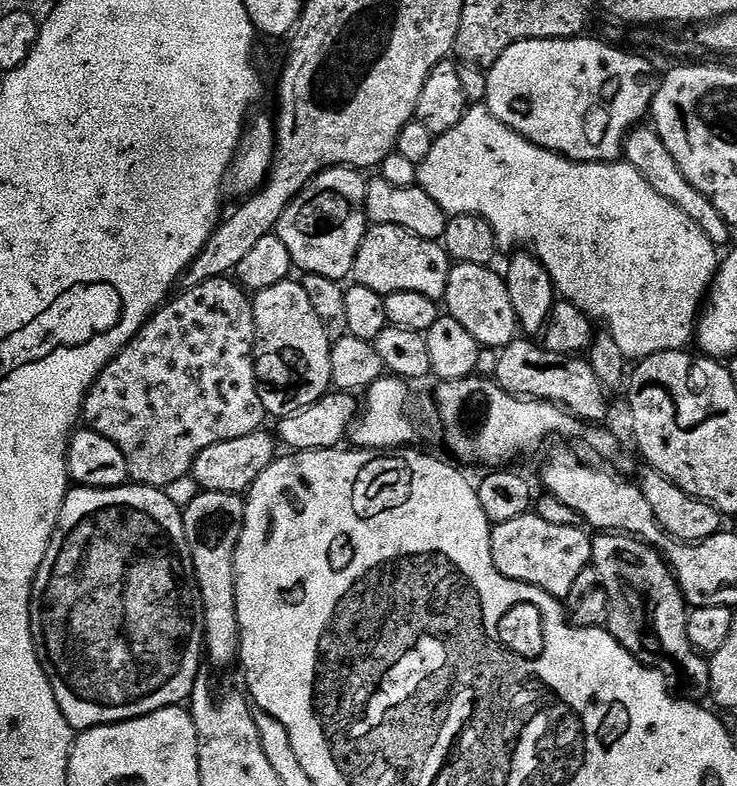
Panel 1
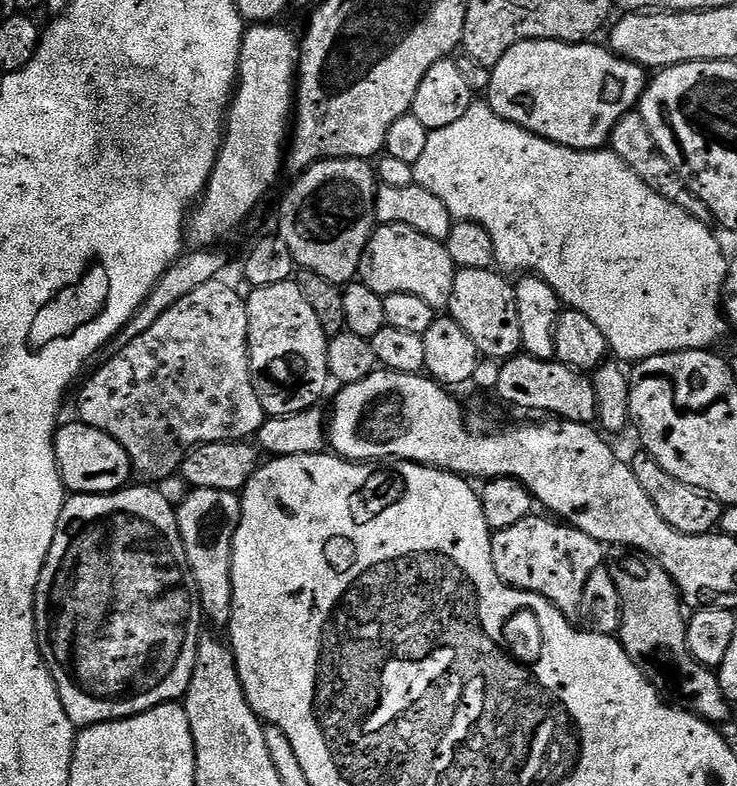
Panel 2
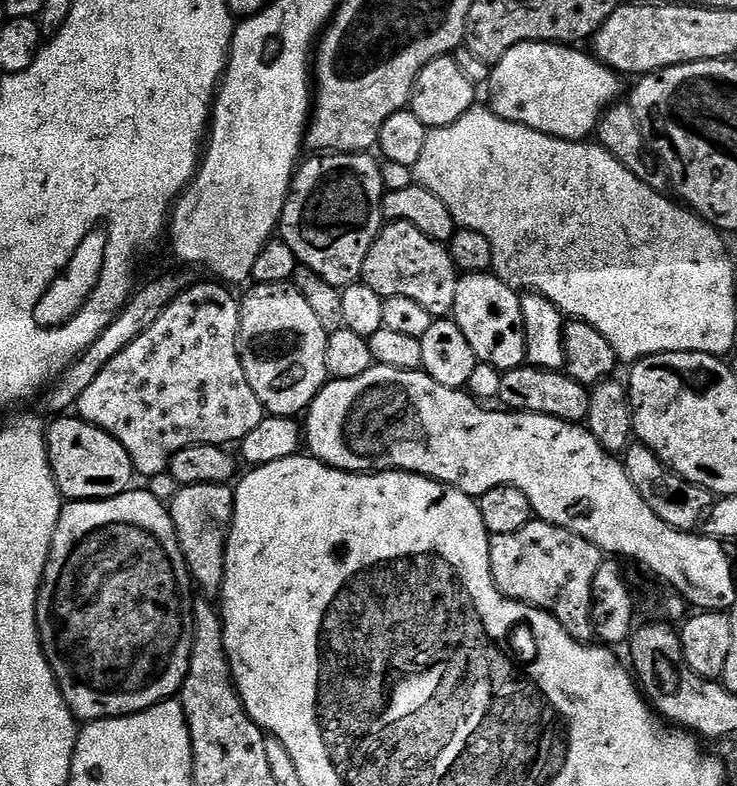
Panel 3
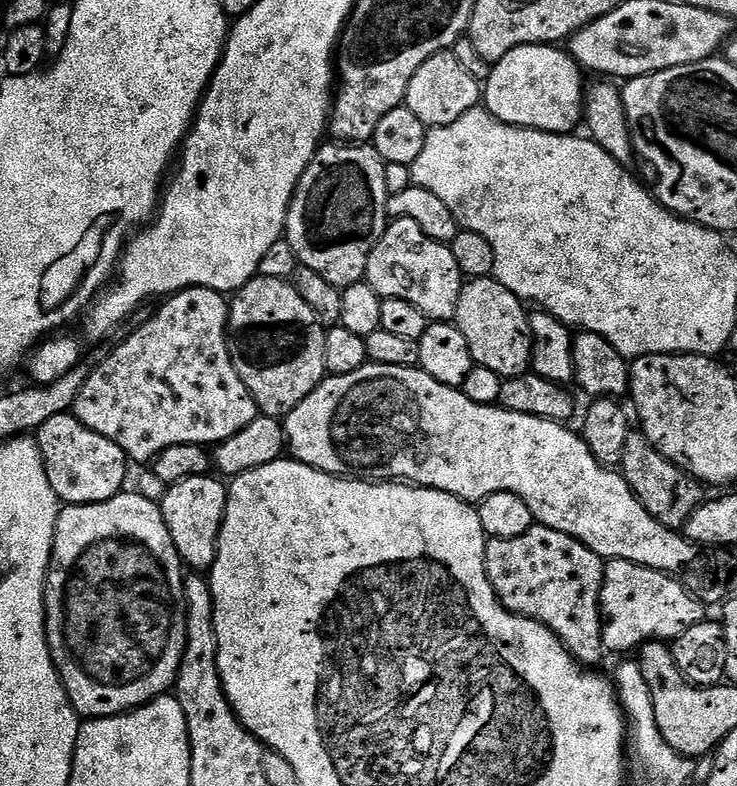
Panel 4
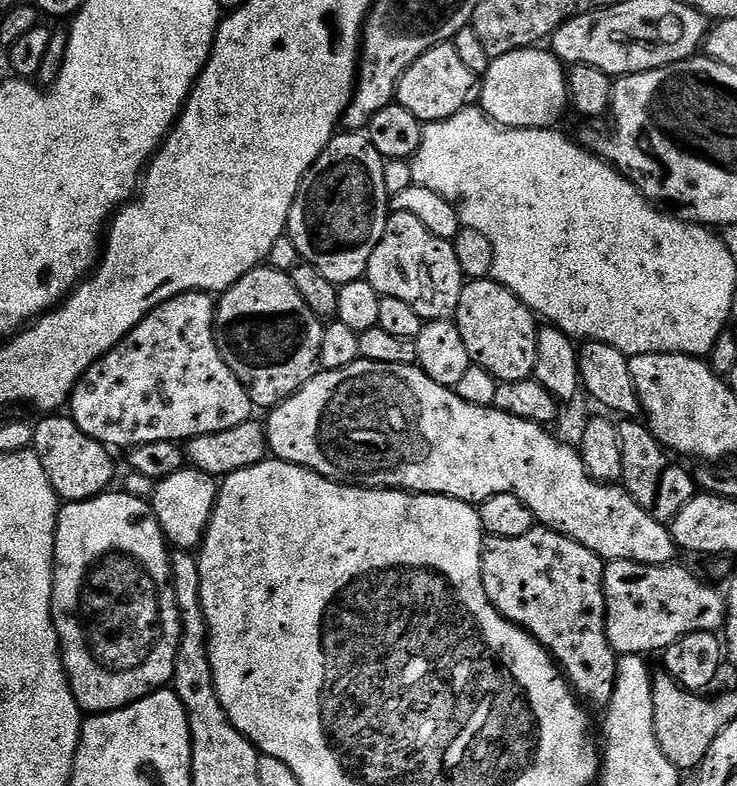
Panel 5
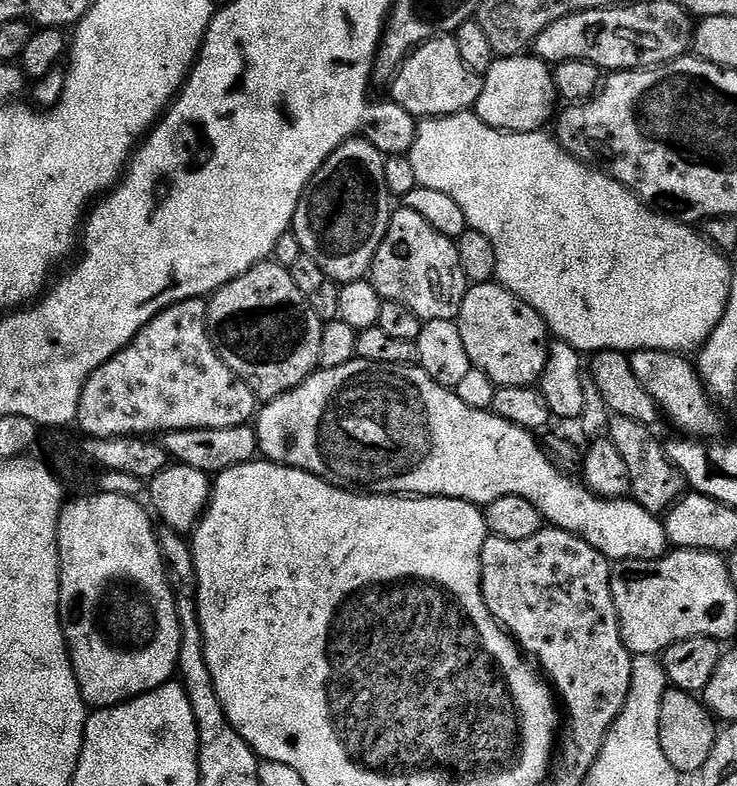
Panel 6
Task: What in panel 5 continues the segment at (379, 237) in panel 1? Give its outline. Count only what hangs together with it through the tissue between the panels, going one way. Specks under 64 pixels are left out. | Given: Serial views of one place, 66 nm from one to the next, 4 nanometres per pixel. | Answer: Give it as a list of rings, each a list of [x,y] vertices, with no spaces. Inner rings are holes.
[[[401,212],[389,215],[386,234],[382,234],[382,242],[374,246],[374,254],[370,254],[366,279],[374,290],[378,290],[380,297],[389,296],[407,302],[426,322],[452,320],[466,283],[452,242],[438,238],[438,234],[430,234],[414,214]]]

